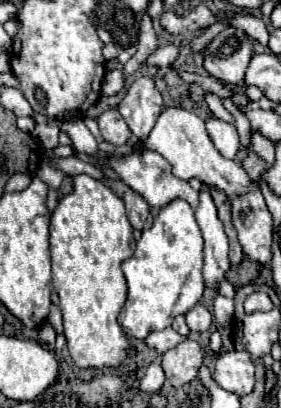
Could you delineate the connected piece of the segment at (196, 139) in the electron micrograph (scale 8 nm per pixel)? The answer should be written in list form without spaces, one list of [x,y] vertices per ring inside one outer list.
[[[181,107],[163,109],[153,131],[145,139],[145,145],[147,145],[147,149],[163,155],[171,163],[173,175],[179,179],[189,181],[195,177],[201,183],[205,183],[207,187],[223,191],[229,199],[245,195],[253,189],[253,181],[249,179],[243,165],[235,163],[231,159],[223,159],[223,155],[215,149],[215,145],[211,143],[207,131],[205,131],[205,121],[187,109],[181,109]]]

